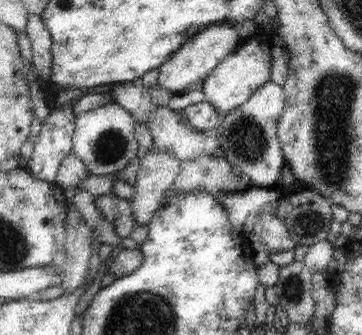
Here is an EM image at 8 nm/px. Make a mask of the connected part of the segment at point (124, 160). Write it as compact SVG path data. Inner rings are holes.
M110 102L76 116L73 152L86 165L90 174L115 176L134 159L138 140L134 135L136 118L125 108Z

